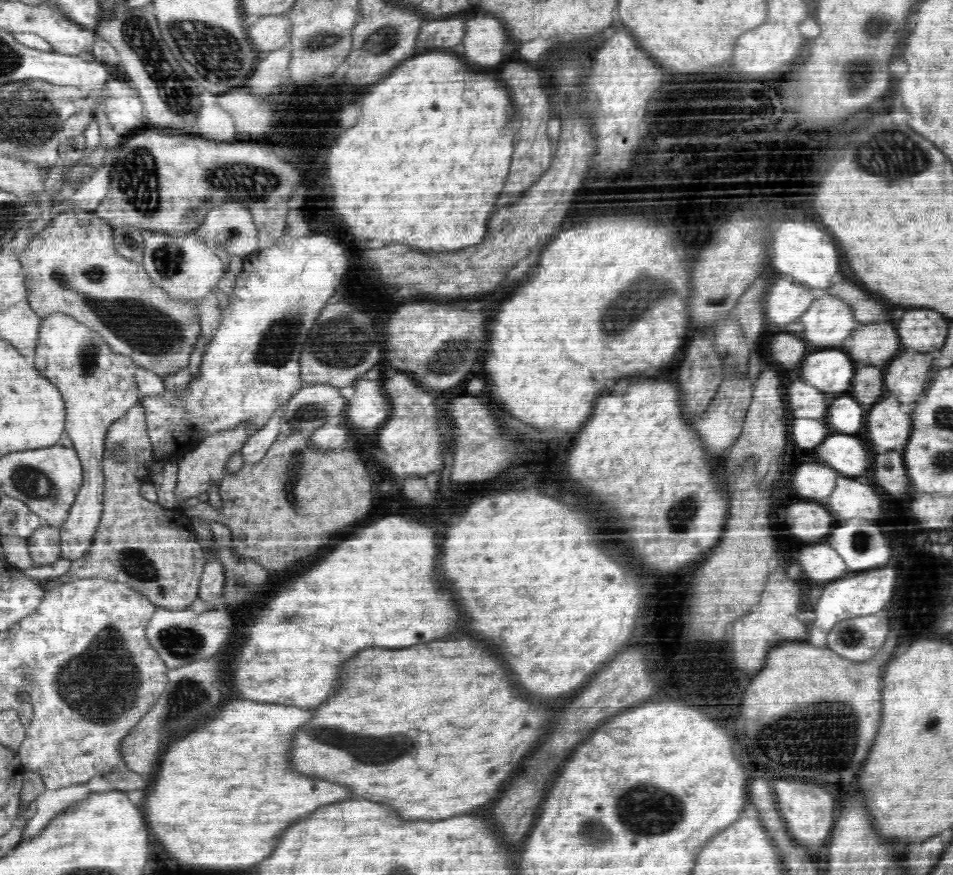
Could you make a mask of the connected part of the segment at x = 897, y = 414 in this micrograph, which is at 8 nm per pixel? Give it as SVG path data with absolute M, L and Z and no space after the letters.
M886 395L876 403L866 416L866 430L872 450L880 452L904 451L911 438L912 416L900 410L900 401Z

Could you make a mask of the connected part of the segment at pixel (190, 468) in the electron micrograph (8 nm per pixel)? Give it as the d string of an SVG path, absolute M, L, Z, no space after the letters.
M248 421L238 423L233 429L214 431L209 434L198 446L188 451L180 460L179 472L177 473L177 484L174 490L175 498L183 508L183 503L194 496L197 497L201 492L207 492L211 484L219 486L221 480L228 474L225 471L225 463L229 456L240 451L245 445L248 436L252 434L251 426Z

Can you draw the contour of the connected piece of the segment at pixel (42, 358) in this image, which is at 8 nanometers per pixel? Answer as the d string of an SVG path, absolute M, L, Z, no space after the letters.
M54 313L42 319L34 357L35 367L41 376L47 378L60 392L66 408L65 433L72 439L78 458L84 468L84 483L69 510L65 521L59 526L61 558L71 561L82 558L92 546L96 530L103 517L104 475L102 471L103 452L105 451L105 434L108 427L120 416L126 414L137 402L141 402L142 394L134 379L137 366L127 356L114 352L104 339L88 326L78 322L71 315Z

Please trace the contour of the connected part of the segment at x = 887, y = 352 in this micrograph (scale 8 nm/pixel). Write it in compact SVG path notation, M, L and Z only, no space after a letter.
M868 324L860 326L848 342L844 342L840 348L844 348L855 364L862 362L862 366L884 366L888 364L898 352L900 352L900 338L894 326L890 324Z

